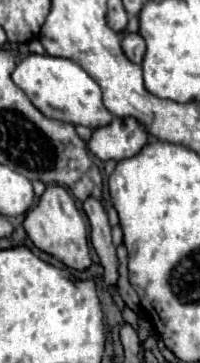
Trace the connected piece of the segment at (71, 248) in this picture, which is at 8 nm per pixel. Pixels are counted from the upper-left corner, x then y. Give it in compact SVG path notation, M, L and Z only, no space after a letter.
M58 184L46 186L38 202L26 212L24 230L40 250L52 254L54 258L64 262L68 268L88 268L90 266L92 260L90 260L88 246L88 224L84 213L76 207L74 198L70 196L70 192L66 192L66 188Z

